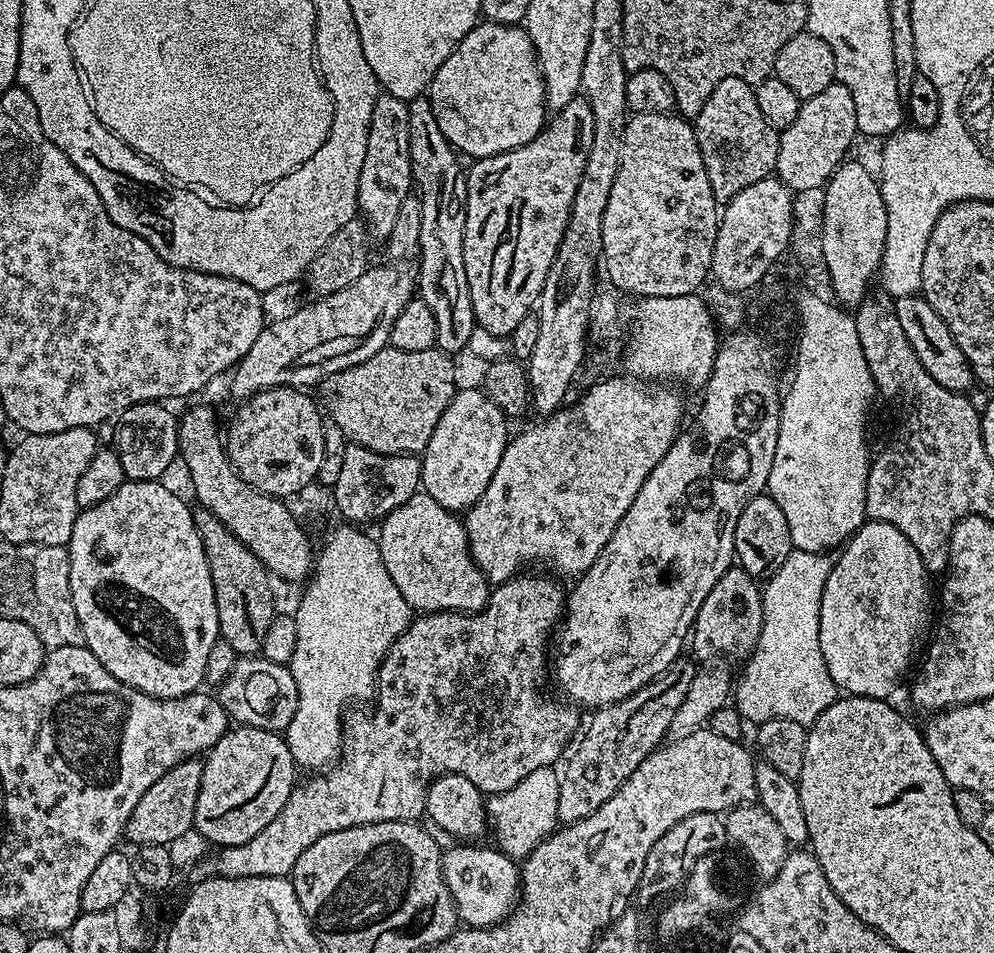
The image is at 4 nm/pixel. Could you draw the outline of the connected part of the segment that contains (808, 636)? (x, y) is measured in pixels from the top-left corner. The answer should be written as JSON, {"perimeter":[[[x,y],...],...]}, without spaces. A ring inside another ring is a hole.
{"perimeter":[[[793,551],[778,566],[774,575],[767,577],[762,588],[764,598],[764,628],[756,643],[756,651],[747,657],[748,669],[739,673],[734,684],[734,705],[749,725],[759,726],[774,718],[790,718],[805,726],[811,724],[838,698],[836,683],[826,670],[826,658],[822,658],[820,641],[820,611],[822,610],[822,590],[826,590],[826,578],[834,570],[836,556],[831,551],[797,552]]]}

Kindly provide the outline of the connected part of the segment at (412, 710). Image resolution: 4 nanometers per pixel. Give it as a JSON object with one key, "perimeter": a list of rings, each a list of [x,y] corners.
{"perimeter":[[[527,575],[513,576],[505,584],[495,585],[489,591],[488,605],[481,612],[475,614],[430,612],[417,615],[409,623],[408,629],[390,646],[390,650],[385,654],[384,659],[380,661],[378,683],[374,693],[376,709],[373,710],[372,716],[363,716],[360,712],[354,713],[353,716],[352,713],[345,715],[342,721],[342,751],[338,757],[338,763],[329,767],[323,774],[313,775],[316,777],[313,780],[306,781],[305,784],[304,781],[297,783],[286,802],[286,806],[282,806],[278,815],[261,832],[254,834],[254,838],[250,838],[250,842],[242,842],[238,846],[230,846],[229,848],[221,847],[198,861],[190,869],[190,875],[193,876],[191,879],[199,882],[209,880],[211,876],[229,876],[230,878],[246,878],[247,876],[287,877],[291,873],[294,862],[298,862],[298,858],[302,858],[302,853],[309,846],[314,846],[314,842],[318,842],[318,838],[322,838],[322,834],[334,834],[334,830],[346,830],[350,826],[358,826],[359,824],[390,822],[391,820],[415,821],[420,816],[423,817],[426,812],[424,803],[428,797],[428,785],[437,776],[443,776],[445,772],[462,774],[466,778],[470,778],[470,782],[474,782],[474,786],[485,794],[499,794],[518,786],[518,782],[522,782],[522,778],[526,778],[526,774],[534,774],[534,770],[553,767],[557,763],[555,760],[560,755],[562,755],[561,757],[565,755],[566,749],[573,743],[574,737],[581,727],[580,716],[575,712],[577,709],[571,703],[565,702],[563,699],[560,699],[561,701],[551,700],[550,697],[544,696],[543,690],[540,689],[544,684],[544,667],[547,664],[549,667],[550,664],[548,635],[551,632],[553,635],[554,629],[565,611],[566,592],[565,589],[560,589],[554,581],[547,580],[544,576]]]}

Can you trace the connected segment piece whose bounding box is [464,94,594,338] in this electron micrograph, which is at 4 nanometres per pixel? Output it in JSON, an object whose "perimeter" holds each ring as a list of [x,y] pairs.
{"perimeter":[[[578,94],[566,102],[566,106],[560,108],[556,116],[545,123],[543,130],[526,146],[518,146],[509,152],[499,152],[493,156],[481,156],[475,161],[471,169],[467,169],[468,201],[466,202],[466,234],[464,235],[464,261],[466,262],[466,282],[470,286],[470,302],[474,306],[477,325],[495,336],[511,337],[514,326],[522,322],[522,318],[533,315],[537,307],[540,295],[546,282],[546,274],[550,274],[550,266],[556,257],[556,251],[564,237],[564,231],[568,228],[568,219],[572,213],[574,194],[578,190],[578,182],[582,182],[582,174],[586,170],[586,158],[590,154],[590,146],[594,142],[594,110],[590,110],[590,102]]]}

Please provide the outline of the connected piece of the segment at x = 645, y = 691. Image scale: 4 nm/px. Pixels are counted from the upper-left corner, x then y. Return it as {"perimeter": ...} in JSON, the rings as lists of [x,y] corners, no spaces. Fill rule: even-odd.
{"perimeter":[[[681,658],[676,661],[672,667],[667,668],[661,676],[655,676],[646,686],[642,686],[634,694],[622,698],[617,704],[605,704],[603,708],[595,709],[591,713],[592,721],[583,729],[578,743],[571,749],[567,757],[568,765],[560,776],[560,789],[558,790],[558,816],[557,821],[561,825],[567,826],[594,814],[602,802],[606,802],[614,793],[616,793],[625,782],[638,770],[642,763],[654,749],[659,748],[665,737],[668,736],[668,727],[670,722],[674,722],[674,714],[686,698],[686,690],[690,690],[690,682],[696,677],[696,668],[687,658]]]}

